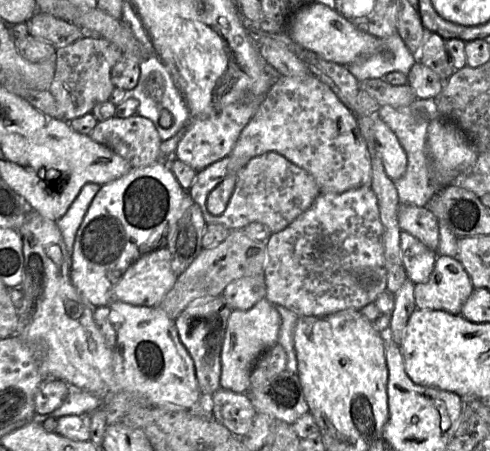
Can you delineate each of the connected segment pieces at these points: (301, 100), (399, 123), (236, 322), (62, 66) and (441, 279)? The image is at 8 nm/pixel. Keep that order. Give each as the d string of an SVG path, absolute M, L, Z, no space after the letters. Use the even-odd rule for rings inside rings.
M313 74L308 77L276 76L256 113L243 128L232 152L228 155L231 159L229 174L211 191L207 198L206 205L211 214L219 215L224 212L233 194L238 171L252 158L266 152L277 152L306 170L314 177L321 192L342 193L370 185L372 181L370 155L355 114Z
M433 98L416 99L408 106L399 107L380 105L377 116L393 131L406 153L406 172L400 179L394 181L400 203L426 207L428 201L440 191L434 186L429 177L428 156L426 154L428 125L433 119L440 116L435 100Z
M266 298L248 310L233 310L221 351L220 387L236 393L246 393L250 388L250 375L258 357L279 342L281 316L274 304Z
M83 37L57 48L55 72L48 90L62 111L62 119L69 122L91 113L98 103L108 101L115 88L111 80L111 70L122 54L117 45L103 37Z
M438 255L428 280L414 287L416 308L460 315L473 290L474 286L461 262L456 257Z

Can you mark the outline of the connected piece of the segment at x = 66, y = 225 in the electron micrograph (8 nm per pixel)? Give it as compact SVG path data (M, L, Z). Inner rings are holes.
M86 183L68 208L67 212L56 221L70 255L73 251L73 244L77 230L100 187L101 185L96 183Z

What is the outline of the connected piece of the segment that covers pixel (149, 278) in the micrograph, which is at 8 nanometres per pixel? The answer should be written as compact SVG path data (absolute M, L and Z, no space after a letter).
M165 246L141 256L113 289L113 299L138 306L157 306L174 286L177 275Z

